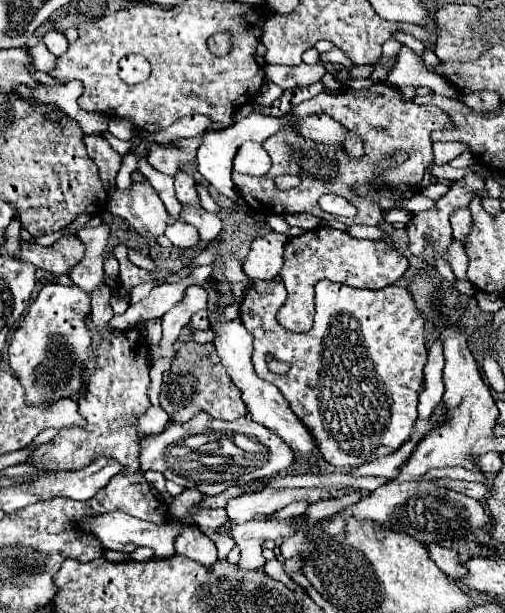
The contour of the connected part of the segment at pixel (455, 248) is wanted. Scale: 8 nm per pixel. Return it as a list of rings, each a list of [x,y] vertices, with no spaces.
[[[453,238],[453,242],[445,248],[443,258],[445,258],[445,262],[451,266],[451,270],[453,270],[453,274],[455,274],[457,278],[467,280],[467,278],[465,278],[465,272],[467,272],[469,258],[467,258],[465,248],[463,248],[463,244],[461,244],[459,240],[455,240],[455,238]]]

